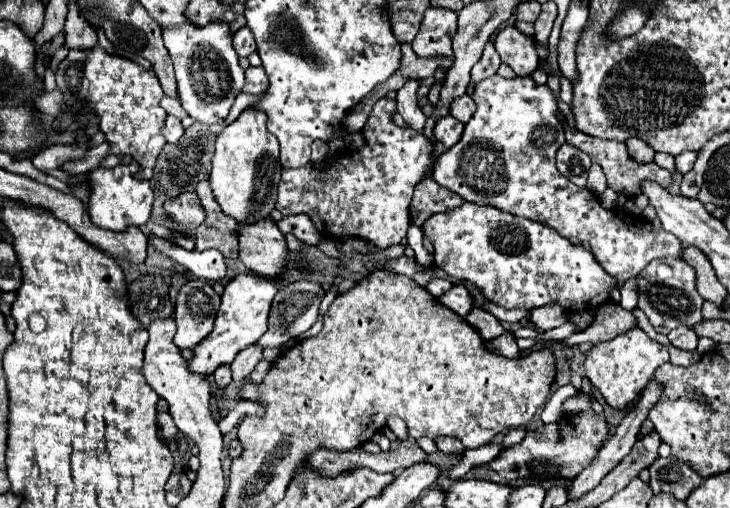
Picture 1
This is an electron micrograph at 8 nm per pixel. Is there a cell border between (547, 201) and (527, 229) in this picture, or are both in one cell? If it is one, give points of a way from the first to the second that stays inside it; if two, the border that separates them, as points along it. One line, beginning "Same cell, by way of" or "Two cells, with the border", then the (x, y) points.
Two cells, with the border (494, 208), (519, 218), (527, 218), (527, 220), (544, 224), (549, 228), (553, 228), (563, 238), (568, 238), (569, 240)

